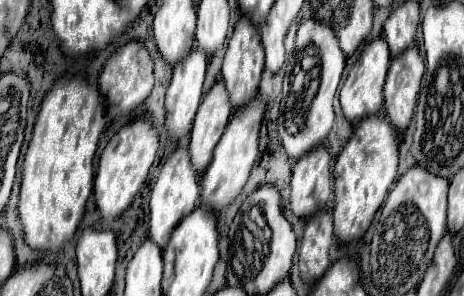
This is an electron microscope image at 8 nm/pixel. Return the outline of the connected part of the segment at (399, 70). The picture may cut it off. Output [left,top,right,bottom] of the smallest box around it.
[384,46,424,130]

